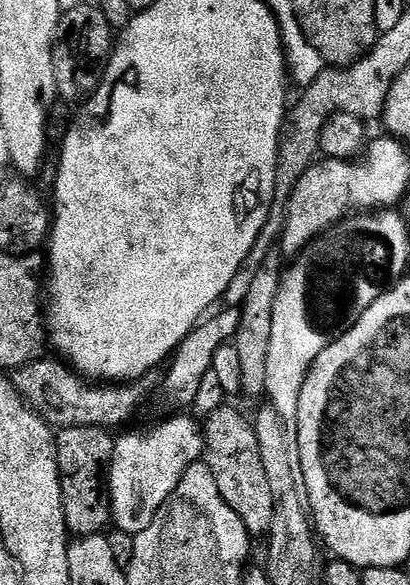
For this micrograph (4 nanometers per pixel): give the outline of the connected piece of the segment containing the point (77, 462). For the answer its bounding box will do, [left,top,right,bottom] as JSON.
[55,426,114,538]

